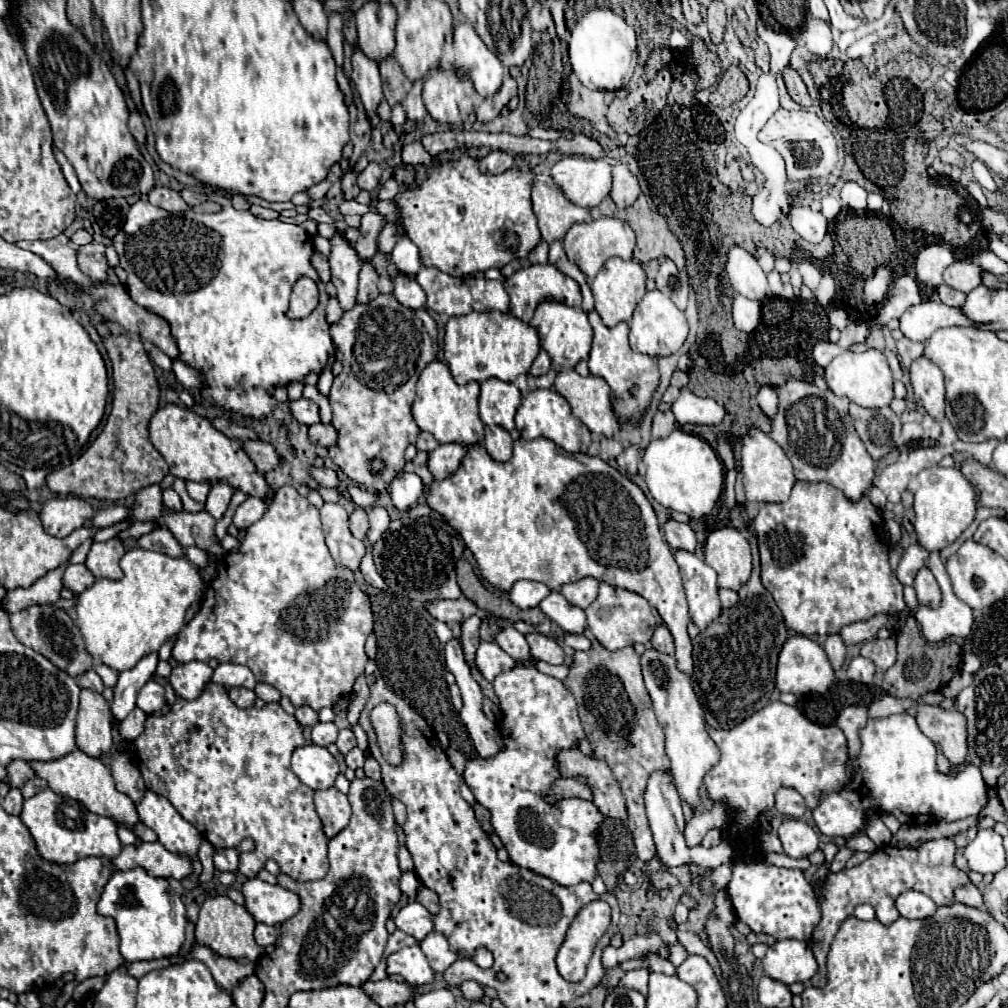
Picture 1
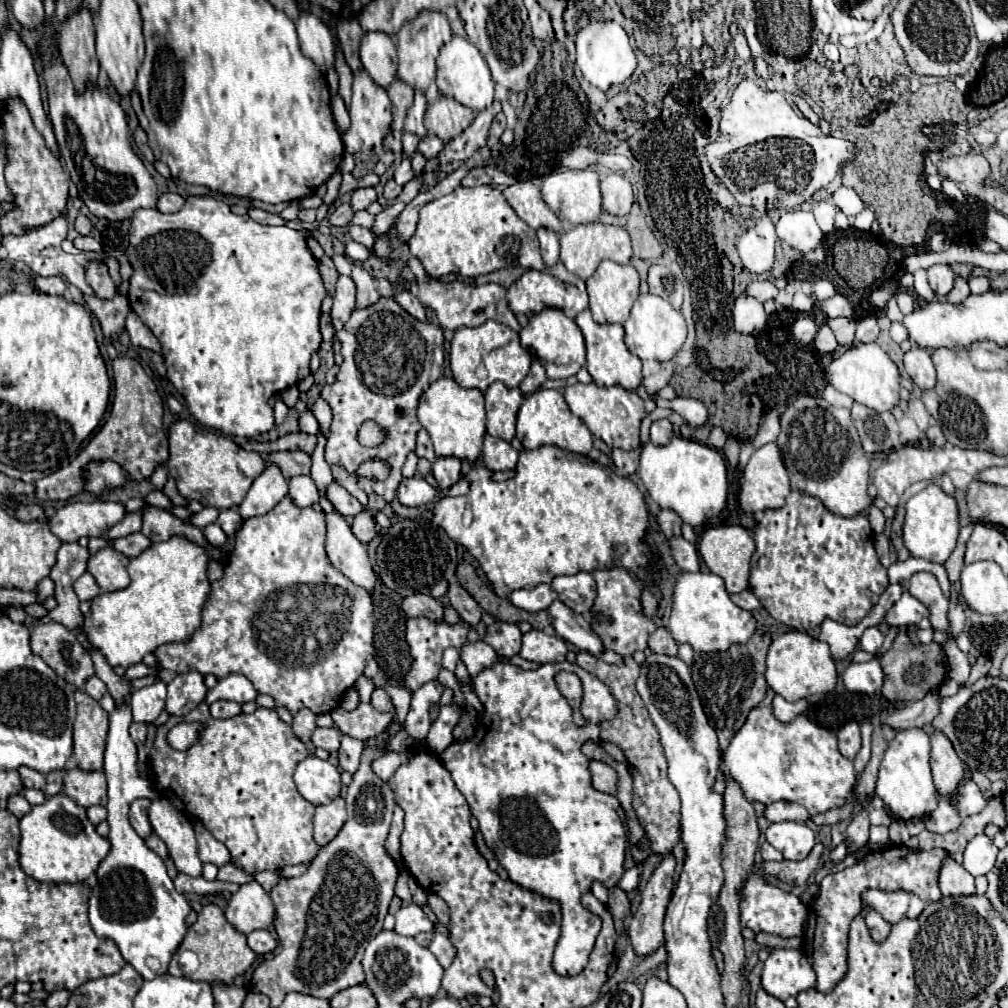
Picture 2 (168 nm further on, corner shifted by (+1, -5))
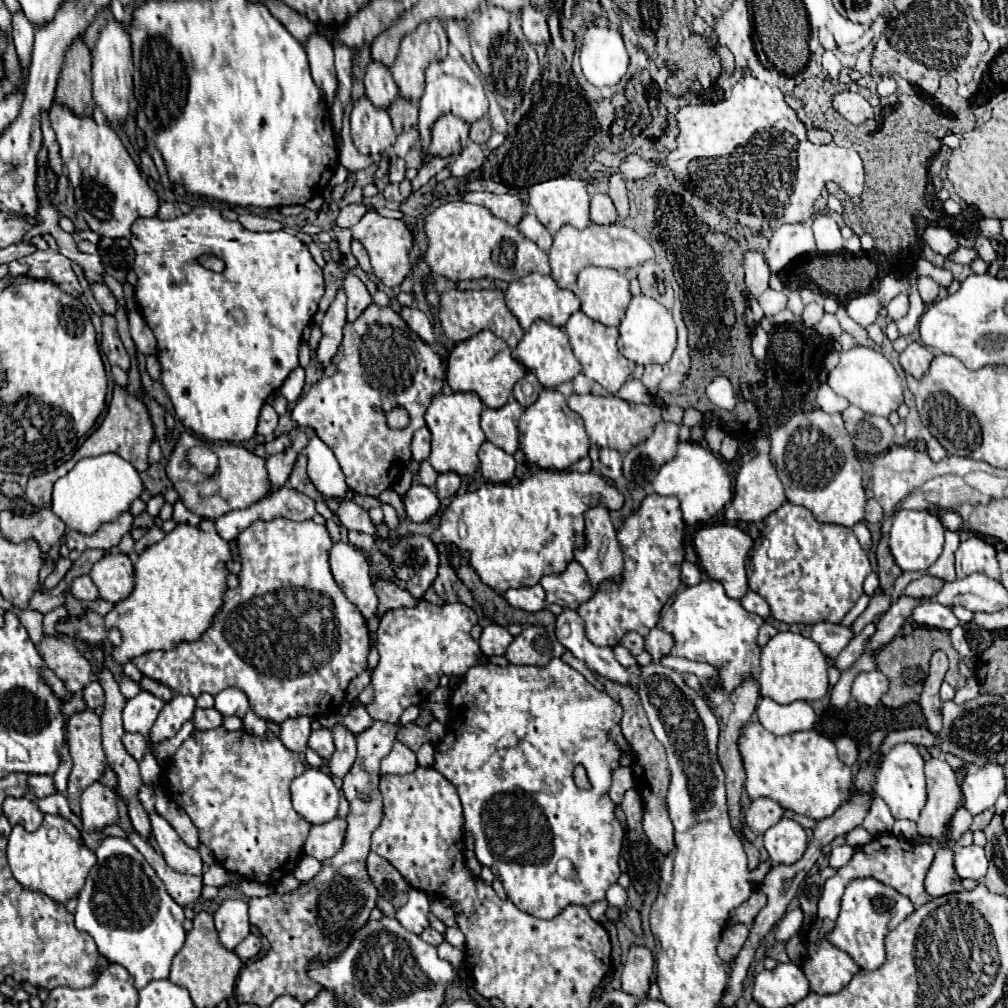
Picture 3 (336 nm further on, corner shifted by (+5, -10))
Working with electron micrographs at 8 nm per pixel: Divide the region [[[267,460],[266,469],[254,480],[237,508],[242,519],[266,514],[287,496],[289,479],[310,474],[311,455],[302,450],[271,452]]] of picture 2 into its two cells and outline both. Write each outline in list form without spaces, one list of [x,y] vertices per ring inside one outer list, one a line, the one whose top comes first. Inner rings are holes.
[[[302,450],[271,452],[267,455],[267,460],[276,464],[287,480],[294,476],[310,474],[311,455]]]
[[[268,462],[266,469],[254,480],[237,510],[242,519],[264,515],[283,500],[288,491],[289,481],[283,472],[276,464]]]

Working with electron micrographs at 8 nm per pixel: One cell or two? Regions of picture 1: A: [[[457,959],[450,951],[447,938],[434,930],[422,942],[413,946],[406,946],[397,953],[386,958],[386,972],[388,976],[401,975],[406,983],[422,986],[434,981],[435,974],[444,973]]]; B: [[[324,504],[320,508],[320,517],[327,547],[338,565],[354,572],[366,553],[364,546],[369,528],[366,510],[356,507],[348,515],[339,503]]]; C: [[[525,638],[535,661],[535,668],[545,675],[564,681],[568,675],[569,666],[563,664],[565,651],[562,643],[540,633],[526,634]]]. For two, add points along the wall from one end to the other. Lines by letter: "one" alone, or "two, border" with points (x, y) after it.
A: two, border (419, 943), (428, 964), (436, 973)
B: two, border (349, 515), (348, 526), (350, 532), (364, 542)
C: two, border (535, 662), (544, 660), (551, 664), (562, 664)

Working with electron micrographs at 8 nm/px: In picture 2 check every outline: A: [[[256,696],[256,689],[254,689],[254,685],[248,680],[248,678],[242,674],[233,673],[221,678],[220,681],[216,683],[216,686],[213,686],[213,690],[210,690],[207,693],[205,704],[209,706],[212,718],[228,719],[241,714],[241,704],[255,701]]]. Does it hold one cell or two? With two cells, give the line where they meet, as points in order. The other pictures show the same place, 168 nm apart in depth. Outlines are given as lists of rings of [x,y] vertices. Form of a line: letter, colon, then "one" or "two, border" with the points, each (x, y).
A: two, border (240, 704), (237, 701), (216, 700), (209, 706)

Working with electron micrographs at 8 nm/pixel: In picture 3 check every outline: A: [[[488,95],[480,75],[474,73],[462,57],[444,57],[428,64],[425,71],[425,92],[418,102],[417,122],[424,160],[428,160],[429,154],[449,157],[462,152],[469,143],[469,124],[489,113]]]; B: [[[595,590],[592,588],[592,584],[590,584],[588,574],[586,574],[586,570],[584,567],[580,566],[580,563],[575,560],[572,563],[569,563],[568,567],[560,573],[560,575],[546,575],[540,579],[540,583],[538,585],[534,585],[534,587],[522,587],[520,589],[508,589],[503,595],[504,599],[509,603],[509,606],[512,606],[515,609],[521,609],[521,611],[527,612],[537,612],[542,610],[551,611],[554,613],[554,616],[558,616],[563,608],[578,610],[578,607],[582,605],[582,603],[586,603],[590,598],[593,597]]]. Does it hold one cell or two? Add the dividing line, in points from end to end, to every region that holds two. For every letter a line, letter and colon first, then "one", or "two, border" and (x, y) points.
A: two, border (469, 123), (451, 112), (442, 114), (431, 125), (430, 140), (426, 149), (429, 153)
B: two, border (539, 583), (545, 592), (545, 598), (549, 602), (557, 603), (562, 608)

